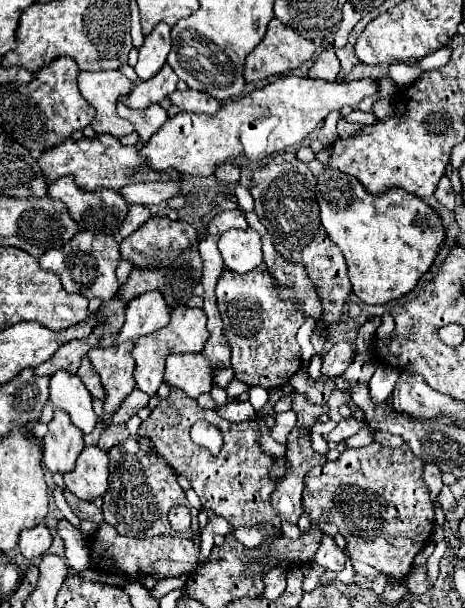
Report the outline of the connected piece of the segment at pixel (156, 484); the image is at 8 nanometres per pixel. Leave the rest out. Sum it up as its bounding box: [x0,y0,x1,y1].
[104,437,191,537]

